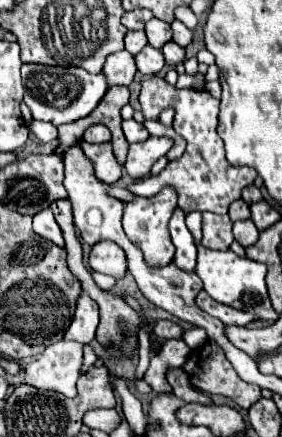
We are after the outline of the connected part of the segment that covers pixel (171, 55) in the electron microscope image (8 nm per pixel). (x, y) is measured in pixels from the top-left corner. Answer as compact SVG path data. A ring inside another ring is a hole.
M173 40L167 42L161 52L165 56L165 64L167 66L177 66L177 64L181 64L185 60L185 48L181 48L179 44L175 44Z

